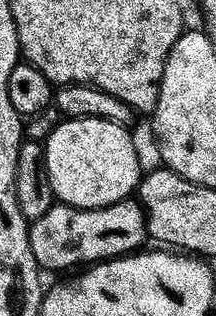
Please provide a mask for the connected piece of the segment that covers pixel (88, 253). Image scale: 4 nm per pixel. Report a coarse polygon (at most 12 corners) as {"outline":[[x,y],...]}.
{"outline":[[139,200],[57,203],[30,229],[41,270],[91,267],[145,248]]}

